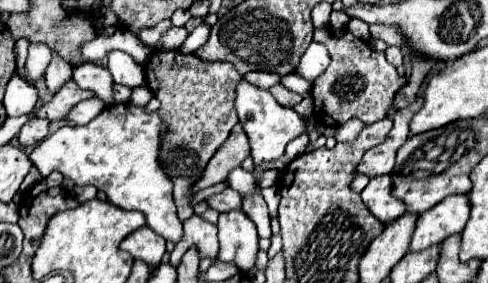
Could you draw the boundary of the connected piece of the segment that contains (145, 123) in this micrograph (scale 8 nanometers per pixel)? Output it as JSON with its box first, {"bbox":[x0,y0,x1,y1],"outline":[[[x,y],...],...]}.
{"bbox":[29,103,183,243],"outline":[[[113,103],[87,125],[59,127],[33,147],[29,159],[43,177],[51,171],[59,171],[75,185],[95,185],[105,191],[117,207],[141,211],[147,217],[147,227],[167,241],[179,243],[183,239],[183,223],[173,203],[171,179],[167,179],[159,167],[159,143],[165,129],[167,125],[157,111],[145,113],[143,107],[133,103]]]}

